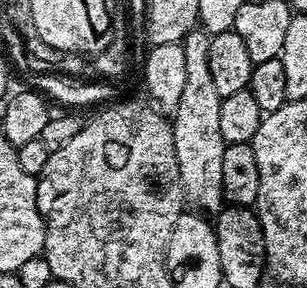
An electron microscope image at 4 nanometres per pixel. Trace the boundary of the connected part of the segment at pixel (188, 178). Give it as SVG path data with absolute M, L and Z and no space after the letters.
M200 26L186 34L182 41L186 54L186 86L170 120L174 134L174 158L178 158L178 174L185 201L204 214L219 213L226 204L222 190L222 154L226 147L221 129L222 98L210 74L211 41L212 36L204 33Z

